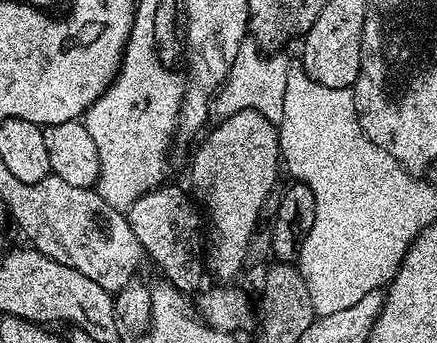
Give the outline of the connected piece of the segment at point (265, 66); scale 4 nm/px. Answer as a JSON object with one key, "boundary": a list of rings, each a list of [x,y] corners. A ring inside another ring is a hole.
{"boundary":[[[244,40],[227,81],[214,99],[214,109],[218,113],[220,110],[220,115],[223,116],[242,110],[256,110],[270,122],[279,123],[285,112],[285,84],[289,69],[289,63],[281,55],[279,52],[264,52],[254,40]]]}

